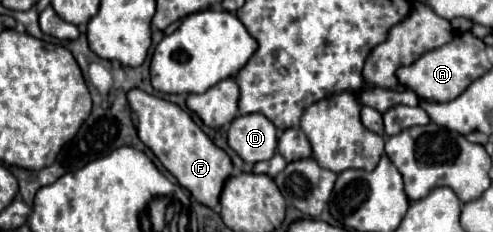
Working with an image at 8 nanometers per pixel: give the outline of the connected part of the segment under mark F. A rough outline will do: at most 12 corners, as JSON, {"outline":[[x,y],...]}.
{"outline":[[129,90],[141,142],[209,208],[231,158],[177,104]]}

